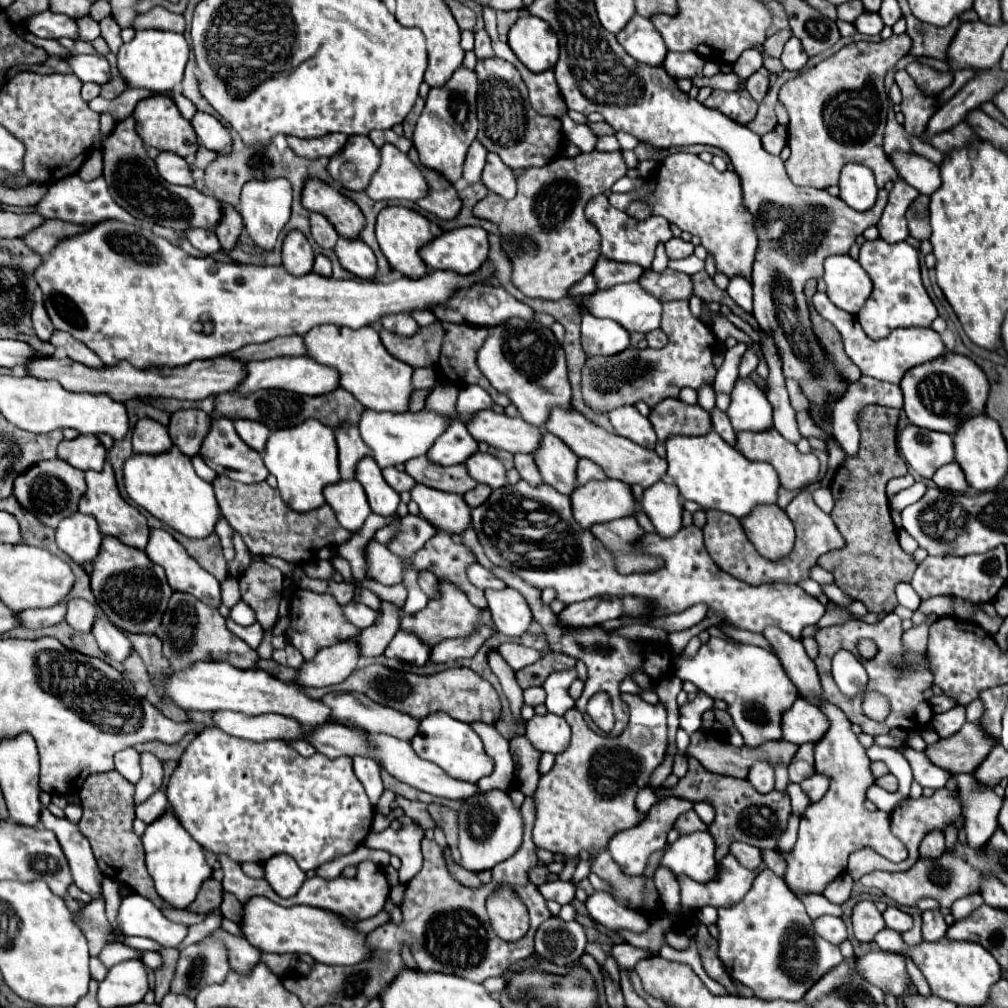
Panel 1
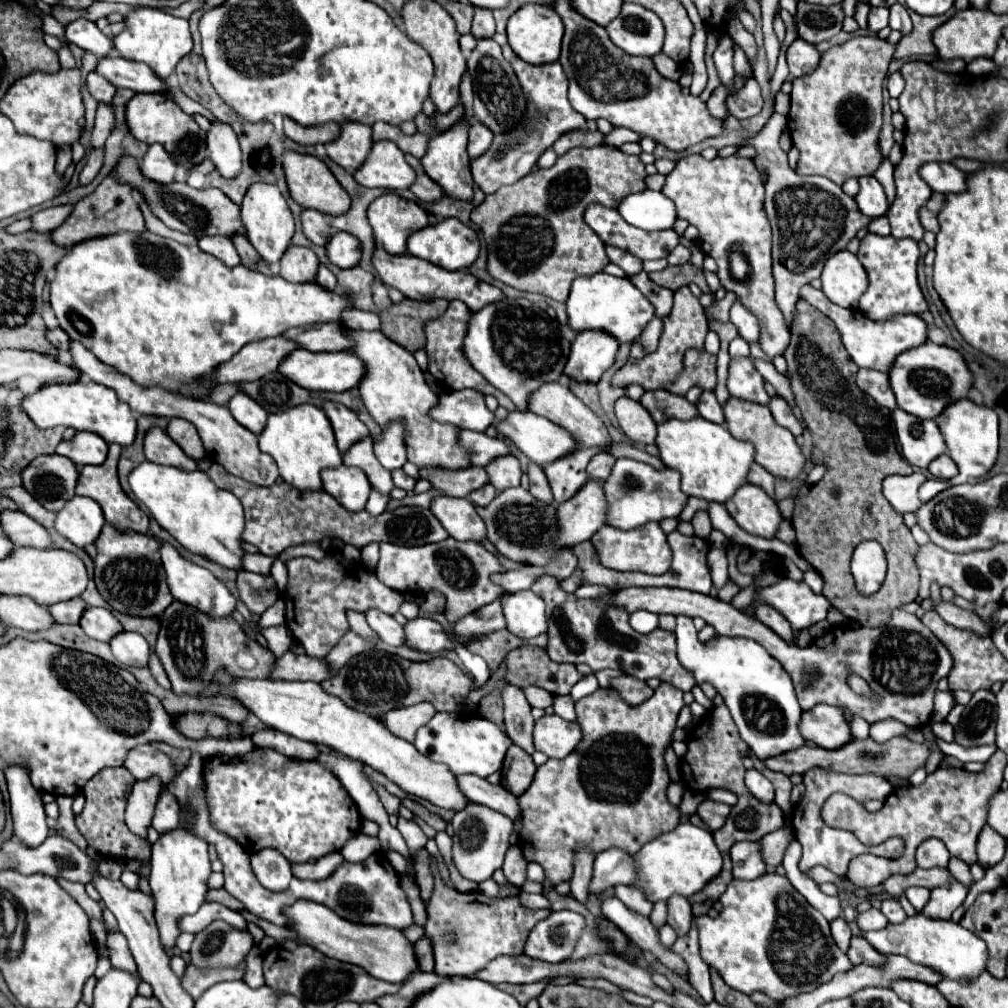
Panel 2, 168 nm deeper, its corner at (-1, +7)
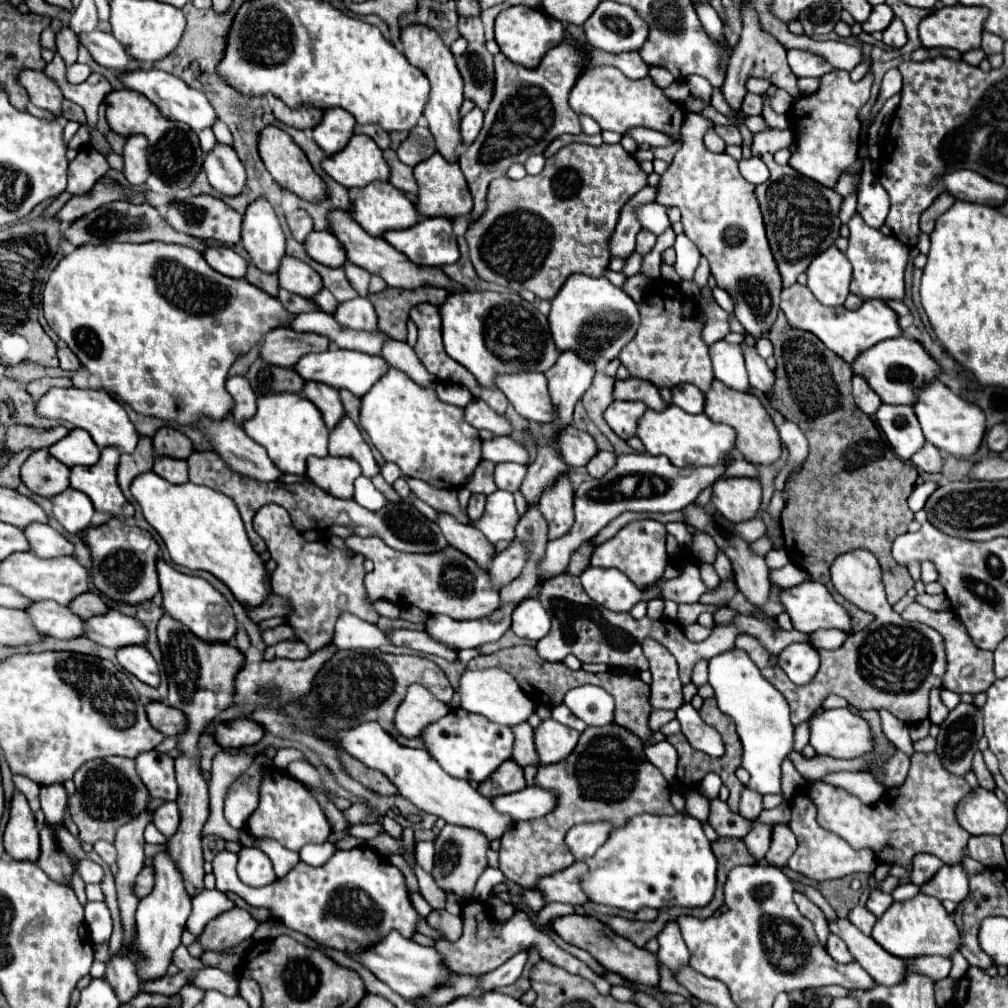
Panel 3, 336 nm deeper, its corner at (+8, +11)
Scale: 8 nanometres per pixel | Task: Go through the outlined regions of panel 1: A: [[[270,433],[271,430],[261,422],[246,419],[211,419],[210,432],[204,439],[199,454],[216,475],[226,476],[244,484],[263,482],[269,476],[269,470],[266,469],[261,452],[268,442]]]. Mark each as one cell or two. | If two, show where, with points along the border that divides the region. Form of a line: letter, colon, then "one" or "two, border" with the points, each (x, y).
A: two, border (233, 421), (232, 424), (237, 435), (260, 453)

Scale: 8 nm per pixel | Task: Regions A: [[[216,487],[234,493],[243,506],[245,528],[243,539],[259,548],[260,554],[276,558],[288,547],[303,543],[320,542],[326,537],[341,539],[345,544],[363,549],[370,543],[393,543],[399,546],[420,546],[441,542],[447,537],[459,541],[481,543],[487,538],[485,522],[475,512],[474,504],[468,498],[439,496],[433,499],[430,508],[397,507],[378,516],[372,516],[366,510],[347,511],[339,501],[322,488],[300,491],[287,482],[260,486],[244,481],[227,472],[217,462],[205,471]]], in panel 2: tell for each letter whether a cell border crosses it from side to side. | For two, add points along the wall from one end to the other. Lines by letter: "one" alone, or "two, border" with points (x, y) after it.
A: two, border (430, 508), (430, 512), (450, 536)

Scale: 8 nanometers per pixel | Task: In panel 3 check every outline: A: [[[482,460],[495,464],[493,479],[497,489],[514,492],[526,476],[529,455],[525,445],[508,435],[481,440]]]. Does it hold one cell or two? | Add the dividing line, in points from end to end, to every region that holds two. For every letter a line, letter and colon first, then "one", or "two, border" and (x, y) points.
A: two, border (495, 464), (497, 462), (513, 461), (526, 466)

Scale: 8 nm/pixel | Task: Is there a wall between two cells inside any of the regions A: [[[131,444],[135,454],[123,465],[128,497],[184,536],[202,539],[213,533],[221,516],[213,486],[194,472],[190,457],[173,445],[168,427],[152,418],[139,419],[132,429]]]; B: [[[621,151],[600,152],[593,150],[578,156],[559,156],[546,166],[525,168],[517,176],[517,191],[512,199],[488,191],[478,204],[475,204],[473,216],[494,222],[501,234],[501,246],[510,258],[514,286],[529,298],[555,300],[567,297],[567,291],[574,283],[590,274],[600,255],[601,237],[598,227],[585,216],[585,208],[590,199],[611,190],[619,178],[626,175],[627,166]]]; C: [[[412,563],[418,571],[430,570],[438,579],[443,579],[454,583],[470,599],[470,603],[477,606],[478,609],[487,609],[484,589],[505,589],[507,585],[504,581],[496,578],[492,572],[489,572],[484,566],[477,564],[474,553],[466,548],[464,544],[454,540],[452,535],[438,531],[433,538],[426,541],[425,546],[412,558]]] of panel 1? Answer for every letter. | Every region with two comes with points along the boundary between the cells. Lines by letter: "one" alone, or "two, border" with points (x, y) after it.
A: two, border (172, 444), (169, 449), (160, 453), (135, 453)
B: one
C: two, border (476, 563), (471, 563), (465, 569), (465, 576), (483, 591)

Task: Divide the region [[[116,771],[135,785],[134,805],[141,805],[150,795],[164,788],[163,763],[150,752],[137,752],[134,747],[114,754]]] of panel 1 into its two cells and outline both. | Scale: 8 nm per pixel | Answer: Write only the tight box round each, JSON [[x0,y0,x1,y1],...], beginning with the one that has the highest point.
[[113,747,141,785],[134,752,164,805]]

